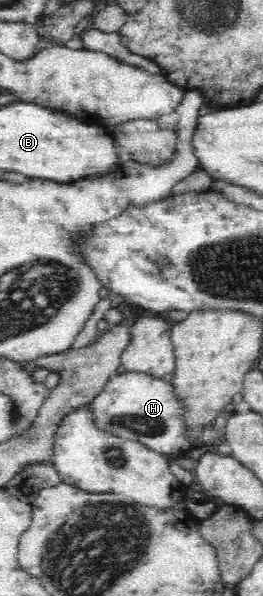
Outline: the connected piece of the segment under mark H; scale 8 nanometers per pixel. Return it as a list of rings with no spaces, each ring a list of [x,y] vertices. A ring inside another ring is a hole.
[[[126,371],[123,374],[112,376],[89,403],[89,412],[91,413],[91,423],[94,424],[94,427],[119,439],[139,441],[139,443],[144,444],[154,452],[184,455],[192,447],[203,445],[201,437],[195,443],[187,441],[187,437],[185,436],[187,433],[183,429],[181,420],[181,403],[175,399],[173,389],[171,389],[171,382],[154,379],[150,375],[145,375],[145,373]]]

